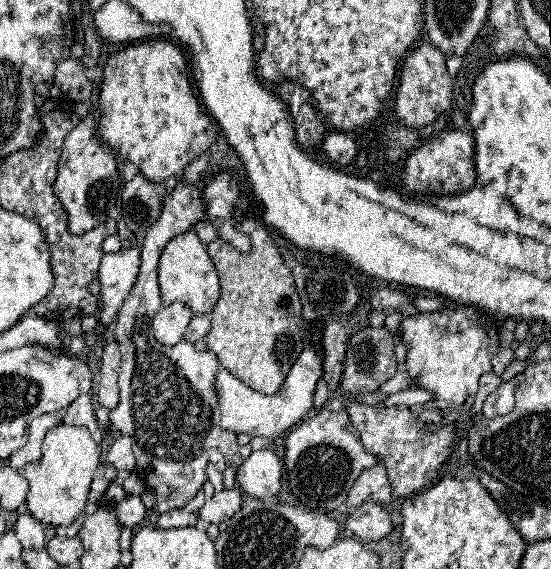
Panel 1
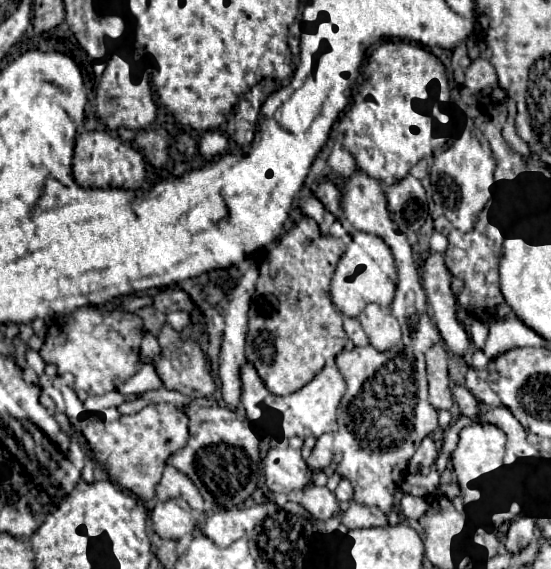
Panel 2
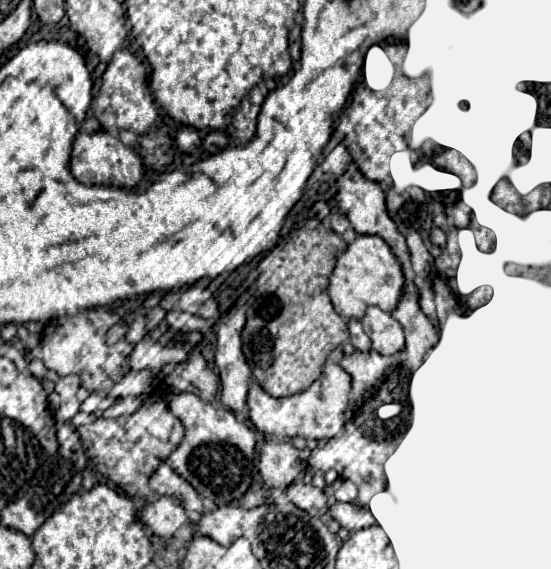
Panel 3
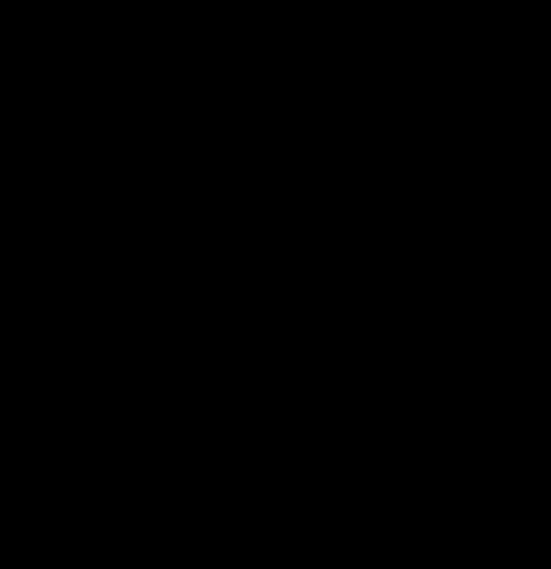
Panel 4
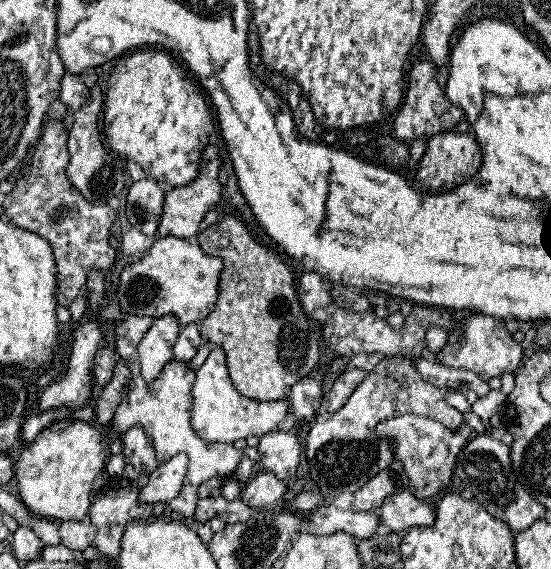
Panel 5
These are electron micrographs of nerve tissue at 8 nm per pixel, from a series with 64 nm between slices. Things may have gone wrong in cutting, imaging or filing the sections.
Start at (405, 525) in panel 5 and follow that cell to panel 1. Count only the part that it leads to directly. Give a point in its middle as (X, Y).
(371, 521)

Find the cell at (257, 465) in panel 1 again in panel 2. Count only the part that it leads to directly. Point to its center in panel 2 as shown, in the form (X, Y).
(285, 471)

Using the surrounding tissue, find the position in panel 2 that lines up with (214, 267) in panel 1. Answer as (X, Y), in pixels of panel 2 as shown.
(336, 267)

